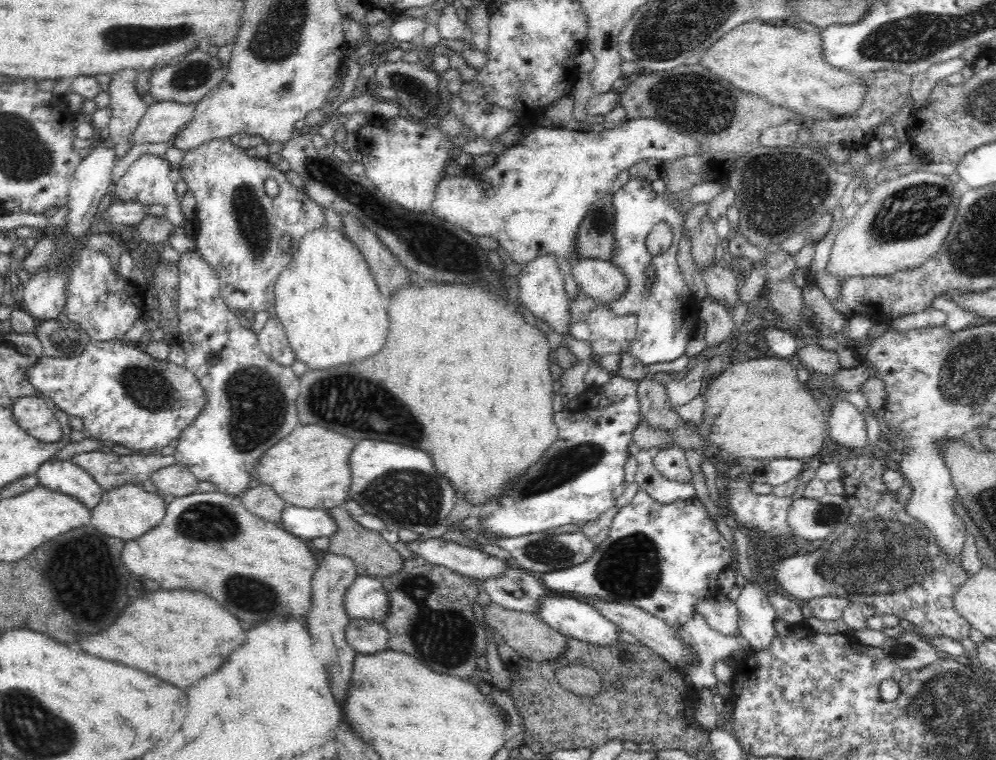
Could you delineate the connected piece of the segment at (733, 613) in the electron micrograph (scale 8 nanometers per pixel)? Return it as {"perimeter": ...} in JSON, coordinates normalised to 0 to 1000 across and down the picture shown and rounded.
{"perimeter":[[[722,782],[720,786],[705,789],[698,805],[707,811],[715,829],[723,832],[729,839],[744,837],[741,797],[731,786]]]}

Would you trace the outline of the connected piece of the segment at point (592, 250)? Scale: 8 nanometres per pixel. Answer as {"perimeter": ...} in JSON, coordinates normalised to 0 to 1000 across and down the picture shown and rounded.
{"perimeter":[[[610,254],[596,266],[581,292],[576,308],[576,337],[582,341],[610,343],[616,334],[614,307],[614,259]]]}

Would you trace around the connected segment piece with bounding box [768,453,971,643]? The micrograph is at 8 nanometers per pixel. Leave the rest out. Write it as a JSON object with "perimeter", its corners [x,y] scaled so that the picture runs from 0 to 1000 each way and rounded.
{"perimeter":[[[886,596],[861,601],[854,599],[843,608],[843,616],[846,618],[846,653],[852,661],[854,678],[848,689],[841,692],[837,701],[826,711],[819,726],[771,739],[775,763],[783,779],[789,779],[804,792],[842,786],[865,797],[878,797],[883,809],[898,809],[904,816],[910,816],[916,824],[916,832],[922,832],[926,841],[934,846],[945,837],[963,846],[972,841],[975,824],[960,808],[957,797],[959,779],[972,761],[966,749],[965,737],[951,739],[930,692],[910,678],[908,664],[902,662],[899,649],[886,636],[884,625],[891,616]]]}

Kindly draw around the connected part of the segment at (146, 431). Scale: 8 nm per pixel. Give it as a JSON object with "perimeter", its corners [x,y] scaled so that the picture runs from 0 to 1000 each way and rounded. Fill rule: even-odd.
{"perimeter":[[[89,449],[84,463],[72,471],[42,467],[25,493],[58,538],[80,550],[84,568],[137,595],[169,587],[205,536],[203,509],[185,480],[155,474],[124,450]]]}

